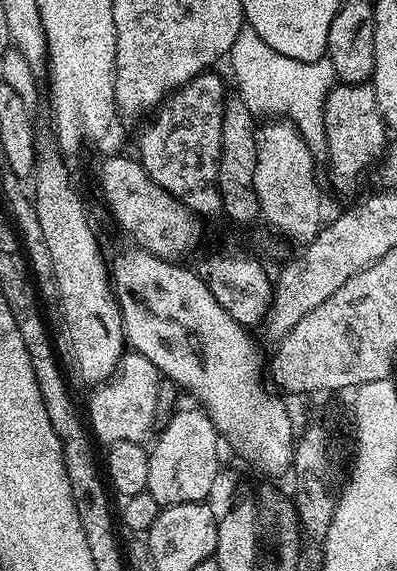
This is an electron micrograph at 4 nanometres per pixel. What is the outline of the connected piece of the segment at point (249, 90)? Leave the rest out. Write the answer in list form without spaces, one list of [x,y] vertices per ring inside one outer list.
[[[244,27],[234,38],[230,53],[232,72],[236,75],[238,99],[257,118],[287,118],[296,125],[313,153],[320,154],[326,149],[324,129],[324,107],[329,92],[334,87],[336,71],[327,58],[314,62],[298,62],[298,58],[286,58],[278,50],[270,50],[252,28]]]

